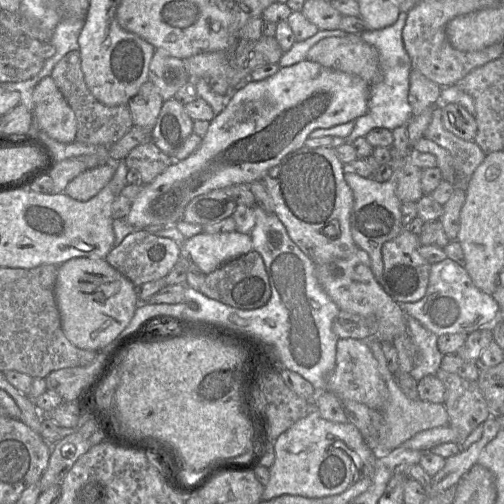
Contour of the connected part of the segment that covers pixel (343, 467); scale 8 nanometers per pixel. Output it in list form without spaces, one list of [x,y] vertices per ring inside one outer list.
[[[316,409],[293,423],[274,441],[275,460],[269,467],[269,481],[261,496],[263,501],[281,495],[322,498],[340,494],[361,477],[359,453],[374,452],[364,441],[356,426],[323,419]]]

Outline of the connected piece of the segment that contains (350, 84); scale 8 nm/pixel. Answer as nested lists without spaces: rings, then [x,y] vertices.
[[[308,60],[300,61],[261,81],[248,79],[227,97],[225,106],[209,123],[199,147],[183,160],[174,160],[152,182],[143,185],[132,202],[125,221],[135,229],[149,225],[176,227],[185,207],[196,196],[235,184],[250,184],[261,180],[266,172],[292,151],[302,146],[309,134],[320,128],[330,128],[365,115],[368,110],[370,85],[363,79]]]

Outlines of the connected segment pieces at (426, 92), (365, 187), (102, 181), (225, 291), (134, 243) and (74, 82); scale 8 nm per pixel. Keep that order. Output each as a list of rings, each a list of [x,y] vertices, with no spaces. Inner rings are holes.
[[[411,69],[409,79],[408,102],[412,116],[420,115],[430,106],[439,106],[441,86],[432,82],[417,70]]]
[[[395,169],[390,179],[379,183],[352,172],[344,172],[344,180],[352,190],[354,204],[350,213],[350,231],[356,246],[364,250],[371,261],[371,271],[380,284],[383,274],[381,248],[404,229],[401,223],[401,201],[395,190],[401,177],[401,169]]]
[[[109,161],[104,165],[86,170],[73,178],[63,193],[74,200],[86,202],[109,184],[116,169],[116,161]]]
[[[251,250],[232,259],[205,276],[200,286],[200,293],[238,309],[257,309],[264,306],[270,299],[271,290],[268,275],[261,255]]]
[[[137,230],[113,247],[104,260],[136,286],[164,278],[182,254],[184,253],[181,246],[172,239],[155,236],[145,230]]]
[[[79,51],[65,54],[53,67],[51,78],[75,114],[77,125],[75,141],[86,145],[111,146],[133,126],[127,105],[106,106],[88,90],[81,70]]]

